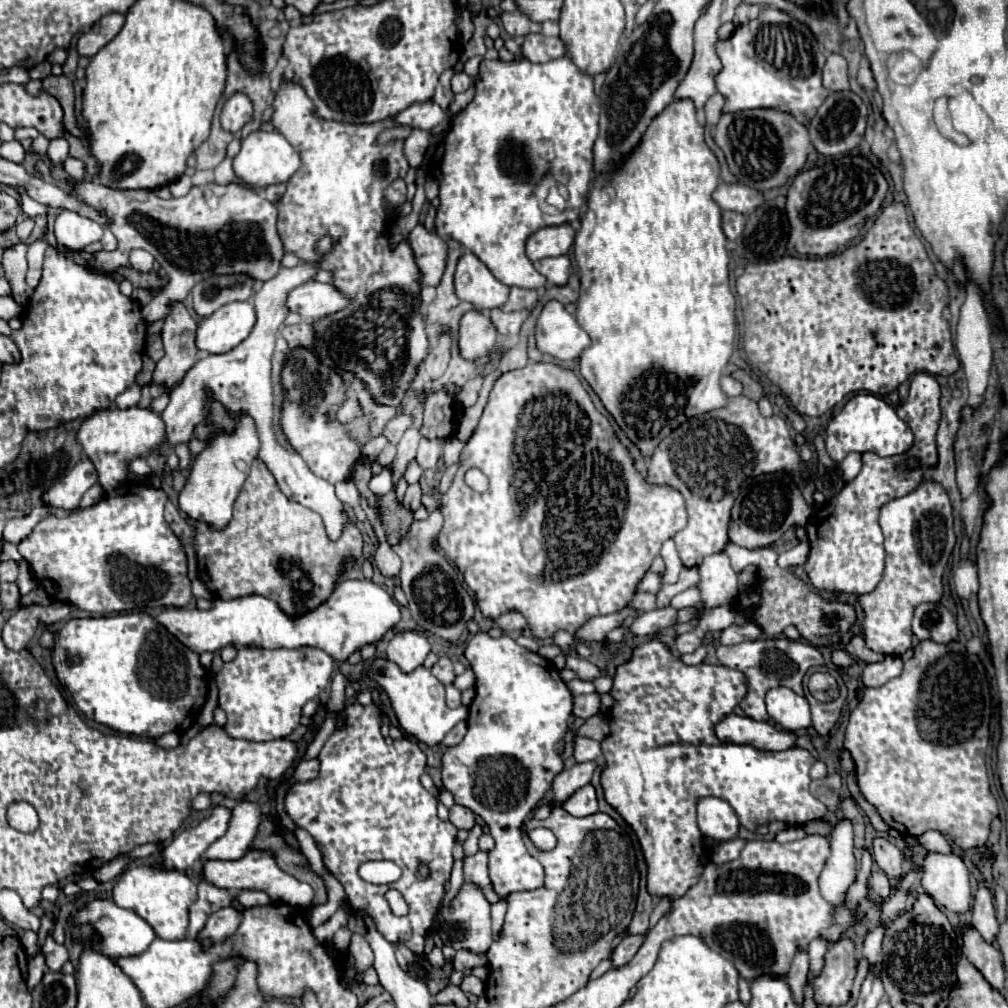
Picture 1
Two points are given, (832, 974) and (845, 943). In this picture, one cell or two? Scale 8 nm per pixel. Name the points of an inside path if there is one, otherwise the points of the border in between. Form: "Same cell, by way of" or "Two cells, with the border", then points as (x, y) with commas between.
Same cell, by way of (847, 955)

